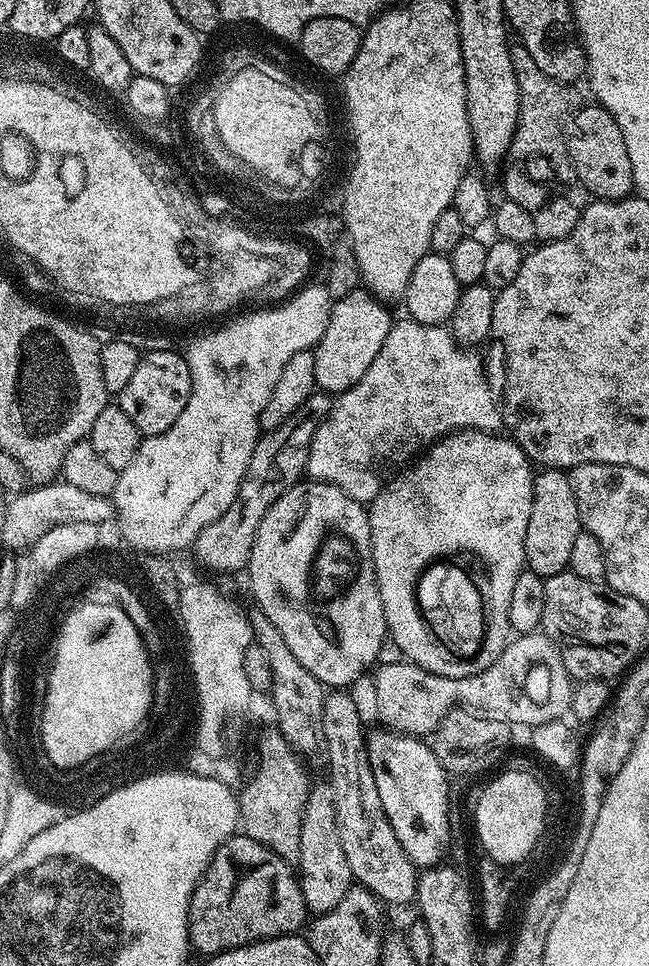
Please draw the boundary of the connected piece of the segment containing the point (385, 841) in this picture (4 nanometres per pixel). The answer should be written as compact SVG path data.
M344 690L329 691L324 698L322 714L322 730L326 734L328 751L326 773L336 811L338 838L342 838L346 863L350 865L352 879L359 887L371 890L377 900L385 905L411 905L417 899L418 869L410 862L406 850L402 850L402 842L394 838L386 810L382 810L382 798L378 798L378 786L368 761L366 727L360 721L360 712L348 694Z

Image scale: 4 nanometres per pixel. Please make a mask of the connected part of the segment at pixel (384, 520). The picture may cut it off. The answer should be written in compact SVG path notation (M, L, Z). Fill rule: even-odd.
M474 428L450 433L415 457L414 462L409 463L403 470L397 471L385 483L384 489L367 505L374 574L378 590L382 594L382 610L386 614L388 636L398 642L407 663L416 664L430 674L455 680L470 678L470 674L486 670L486 666L490 666L490 662L498 662L498 654L506 650L513 635L508 617L510 594L514 591L518 574L526 568L524 543L526 526L530 522L534 468L515 440L507 435L500 435L477 432ZM451 552L473 552L488 567L488 584L492 587L490 630L485 631L477 652L467 658L456 656L433 634L430 626L424 623L424 616L416 598L416 586L424 569L441 558L451 557L448 556Z

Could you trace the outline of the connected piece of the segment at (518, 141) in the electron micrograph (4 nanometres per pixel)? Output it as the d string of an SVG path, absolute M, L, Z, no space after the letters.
M519 42L510 47L510 62L514 66L514 74L518 82L520 109L518 122L512 138L511 155L519 158L541 156L553 162L563 161L566 156L566 125L574 111L572 104L572 88L561 84L559 80L551 80L542 70L538 70L538 62L530 58L530 50Z

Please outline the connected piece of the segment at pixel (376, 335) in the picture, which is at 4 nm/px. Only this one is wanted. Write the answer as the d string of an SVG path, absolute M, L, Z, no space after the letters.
M363 286L350 290L350 294L333 303L326 330L322 330L322 338L314 349L314 378L319 391L342 393L370 370L370 362L378 356L394 323L394 316L384 308L387 308L385 301Z

